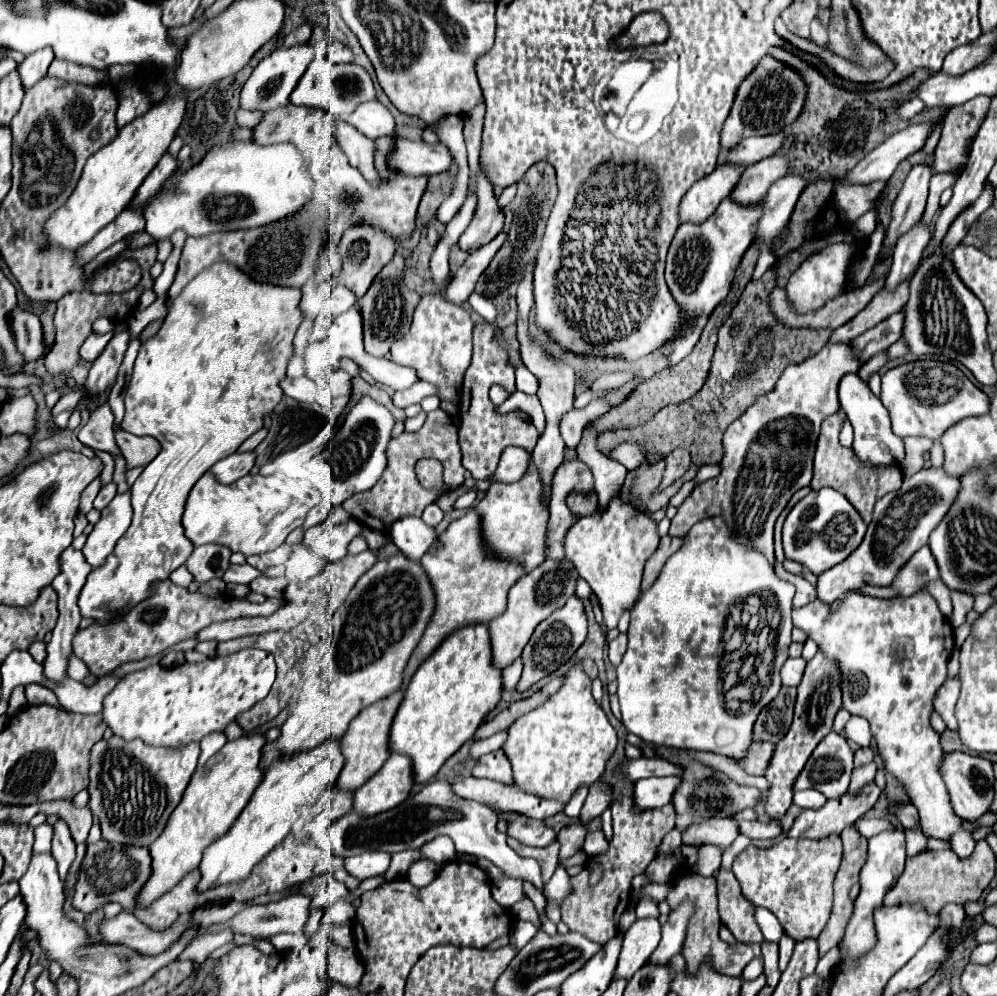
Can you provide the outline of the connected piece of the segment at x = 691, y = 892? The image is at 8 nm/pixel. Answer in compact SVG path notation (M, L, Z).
M696 874L696 876L682 876L682 878L674 880L674 884L670 888L670 894L666 898L670 908L678 906L686 898L696 902L696 912L690 918L686 942L684 942L684 948L682 948L682 956L688 962L688 970L692 974L696 974L696 970L704 964L704 960L712 960L712 968L720 970L722 974L740 978L740 974L746 968L746 964L752 958L760 956L760 944L740 944L738 942L734 946L728 946L726 942L720 940L720 936L718 936L718 898L716 898L716 880L714 880L714 876L704 878L704 876Z

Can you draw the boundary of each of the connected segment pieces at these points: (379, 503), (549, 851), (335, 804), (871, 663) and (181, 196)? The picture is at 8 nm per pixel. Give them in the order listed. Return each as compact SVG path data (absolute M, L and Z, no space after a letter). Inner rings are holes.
M434 410L434 412L430 412L426 416L426 422L418 432L414 432L414 434L402 432L396 440L392 440L388 444L388 470L384 470L384 478L380 478L380 482L376 482L376 486L372 486L372 490L354 494L348 500L344 500L342 508L346 512L350 512L352 518L356 518L358 522L376 524L378 532L388 532L392 522L396 522L398 518L420 516L422 510L428 504L436 502L436 498L444 490L456 490L458 486L462 486L465 472L466 469L462 466L460 446L458 446L458 430L456 430L456 426L452 424L452 420L450 420L450 416L446 412ZM422 458L436 458L436 460L442 462L442 480L444 480L442 488L426 490L418 482L414 466Z
M508 838L508 846L514 848L516 854L520 854L520 856L534 858L534 860L540 864L540 868L542 868L542 878L544 878L544 882L548 882L548 880L552 878L554 870L558 868L558 848L560 848L558 842L552 842L552 844L546 846L546 848L530 848L530 846L520 844L518 840Z
M334 790L332 794L332 812L334 812L334 820L348 814L352 810L352 792L342 792L342 790Z
M848 592L842 606L830 614L830 606L814 600L802 608L792 610L792 622L796 628L808 632L808 636L820 644L820 650L834 658L842 672L842 696L844 708L852 716L868 720L872 736L876 738L878 752L884 758L884 768L892 772L910 794L912 804L920 812L920 826L926 838L938 838L950 844L950 850L960 858L968 858L976 842L968 830L962 828L962 820L950 808L948 790L940 774L940 762L944 758L940 750L940 734L930 726L932 698L946 680L946 664L954 648L954 628L948 618L942 616L936 600L928 592L912 594L912 598L870 598L858 592Z
M232 142L232 146L212 148L204 160L190 170L174 172L164 184L160 198L152 198L144 210L146 232L154 240L166 240L174 230L182 228L188 236L206 236L224 230L248 230L264 226L300 212L312 200L312 178L306 172L302 154L292 144L272 144L258 146L256 142Z

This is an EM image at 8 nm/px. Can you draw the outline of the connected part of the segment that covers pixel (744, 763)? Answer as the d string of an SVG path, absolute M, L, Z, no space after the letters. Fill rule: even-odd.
M754 742L750 746L748 758L746 760L740 760L740 766L748 774L764 776L764 770L768 768L768 762L772 758L772 750L774 750L774 744L770 744L770 742Z

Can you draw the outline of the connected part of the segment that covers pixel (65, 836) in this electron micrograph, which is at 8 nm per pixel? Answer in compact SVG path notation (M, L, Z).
M54 822L54 836L52 836L52 850L50 854L54 856L54 860L58 862L58 872L60 878L66 876L74 856L76 856L76 844L70 836L70 830L66 826L66 822Z

